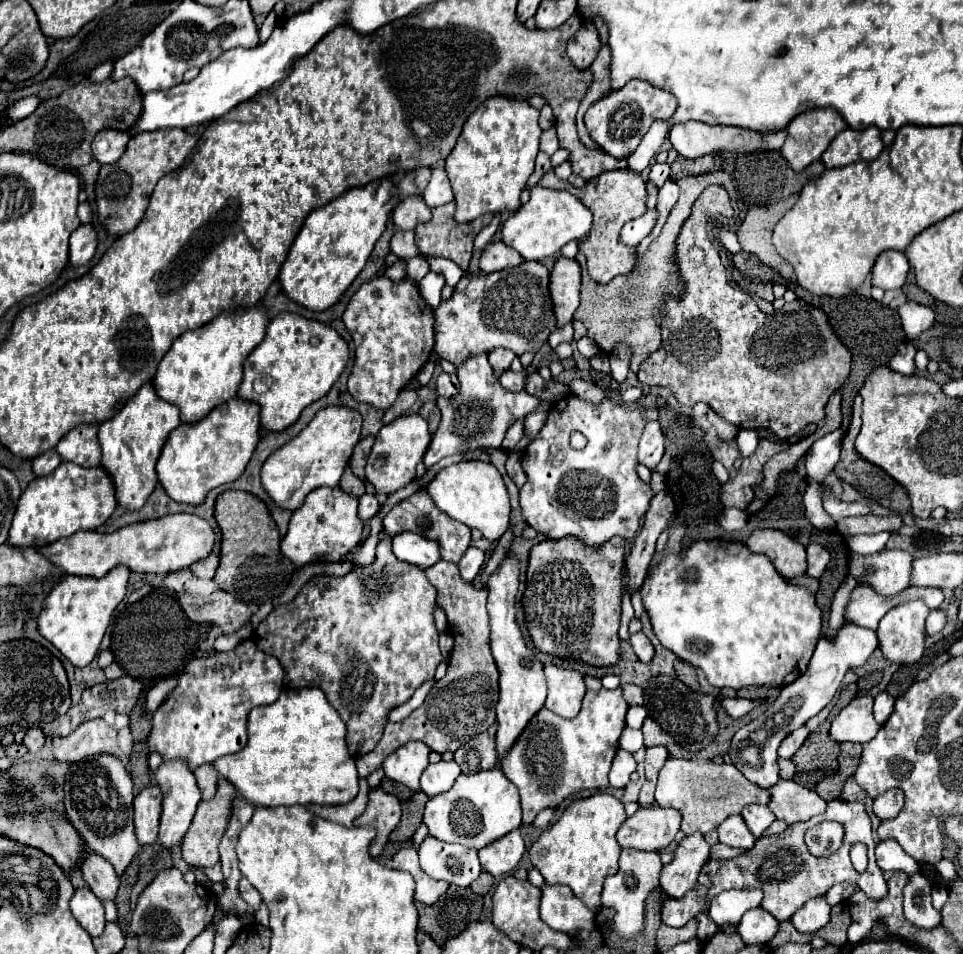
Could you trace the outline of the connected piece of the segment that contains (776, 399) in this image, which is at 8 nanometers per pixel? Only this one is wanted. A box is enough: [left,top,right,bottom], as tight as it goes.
[638,186,852,440]

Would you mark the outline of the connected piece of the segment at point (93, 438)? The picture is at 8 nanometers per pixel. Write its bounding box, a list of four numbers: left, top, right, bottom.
[56,424,100,468]

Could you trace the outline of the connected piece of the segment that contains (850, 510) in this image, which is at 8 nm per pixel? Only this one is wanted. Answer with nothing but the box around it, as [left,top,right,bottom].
[824,496,870,522]

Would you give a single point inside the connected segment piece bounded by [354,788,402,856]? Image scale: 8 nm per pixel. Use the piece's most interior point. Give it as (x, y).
(383, 812)

